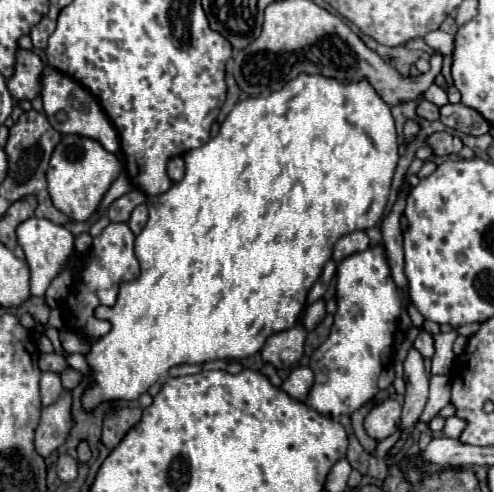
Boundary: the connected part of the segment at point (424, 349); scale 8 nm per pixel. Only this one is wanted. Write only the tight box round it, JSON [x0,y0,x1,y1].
[413,331,435,357]

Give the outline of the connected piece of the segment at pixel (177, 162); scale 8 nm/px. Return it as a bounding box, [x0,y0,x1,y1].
[167,157,185,183]

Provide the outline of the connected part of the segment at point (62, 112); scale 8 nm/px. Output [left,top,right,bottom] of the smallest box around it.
[41,67,119,153]

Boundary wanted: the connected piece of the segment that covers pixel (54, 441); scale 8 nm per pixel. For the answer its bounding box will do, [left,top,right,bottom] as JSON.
[35,391,71,457]

